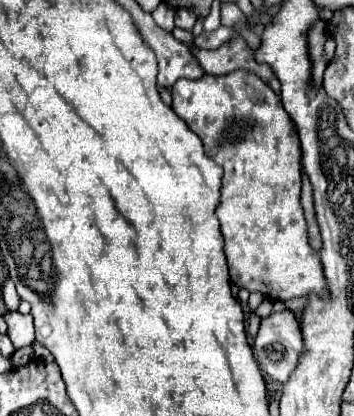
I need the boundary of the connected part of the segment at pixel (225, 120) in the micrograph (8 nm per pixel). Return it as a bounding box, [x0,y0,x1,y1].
[171,70,327,302]

